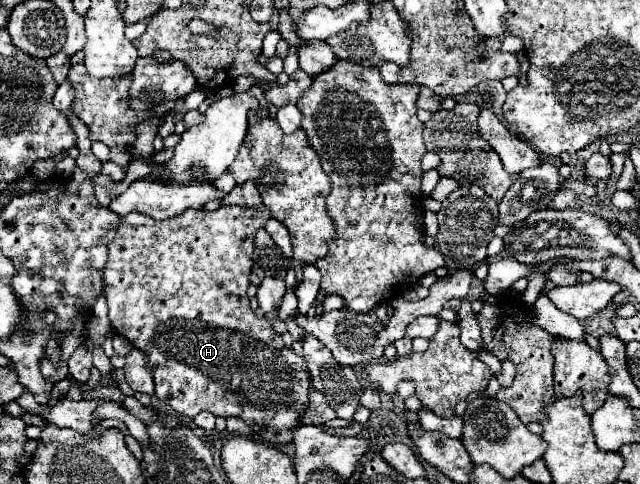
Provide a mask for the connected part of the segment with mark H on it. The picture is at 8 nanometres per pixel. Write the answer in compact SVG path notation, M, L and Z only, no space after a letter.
M223 205L217 211L205 211L205 209L187 209L185 213L179 213L171 219L155 221L143 213L129 213L121 219L121 225L117 227L117 235L109 245L109 261L105 267L105 299L109 305L109 321L113 329L121 335L125 335L133 347L141 349L149 357L149 369L155 379L155 397L173 407L177 413L185 417L195 417L199 411L209 411L213 415L221 417L239 417L243 419L265 443L271 445L285 445L291 441L291 433L295 429L297 417L301 417L307 409L307 393L311 385L311 375L305 367L303 357L299 357L293 349L285 347L279 333L271 329L271 323L265 317L257 317L249 305L247 287L249 287L249 275L253 269L253 251L255 251L255 233L257 229L263 229L267 219L271 217L269 209L261 205L259 209L243 209L239 205Z

